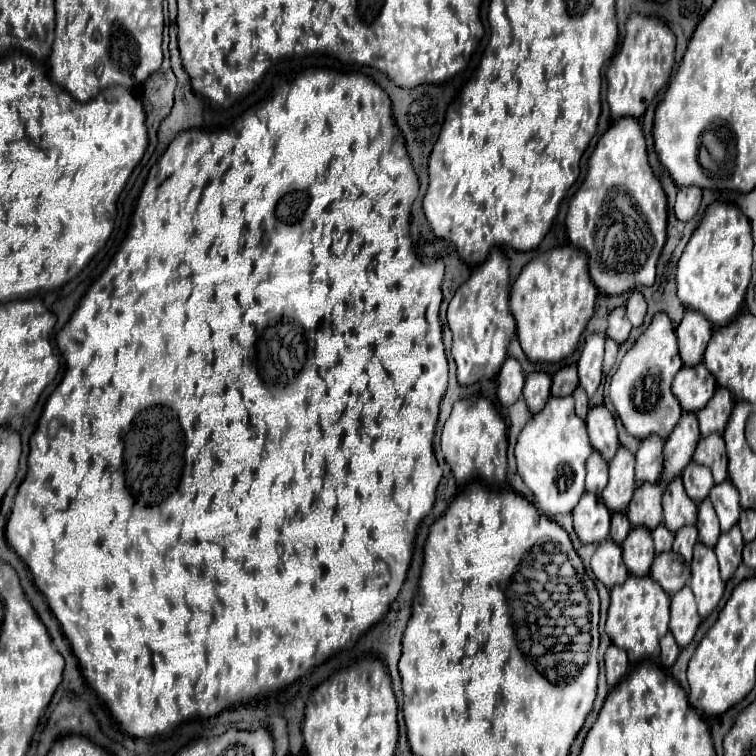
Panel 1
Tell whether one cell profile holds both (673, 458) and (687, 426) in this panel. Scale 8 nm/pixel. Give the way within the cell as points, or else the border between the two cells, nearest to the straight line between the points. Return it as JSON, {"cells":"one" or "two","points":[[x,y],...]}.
{"cells":"one","points":[[674,458]]}

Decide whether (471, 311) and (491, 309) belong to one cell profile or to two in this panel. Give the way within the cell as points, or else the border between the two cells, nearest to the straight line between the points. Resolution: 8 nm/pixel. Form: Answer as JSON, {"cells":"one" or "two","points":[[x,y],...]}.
{"cells":"one","points":[[480,313]]}

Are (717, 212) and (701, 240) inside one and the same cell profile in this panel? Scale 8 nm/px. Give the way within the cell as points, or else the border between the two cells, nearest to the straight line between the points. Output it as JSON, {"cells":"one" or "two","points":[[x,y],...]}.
{"cells":"one","points":[[710,225]]}

